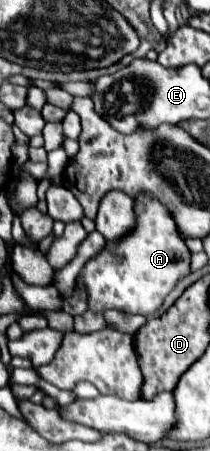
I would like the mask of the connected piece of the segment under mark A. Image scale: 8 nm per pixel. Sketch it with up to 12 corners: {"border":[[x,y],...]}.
{"border":[[152,193],[78,275],[94,313],[148,317],[192,253]]}

